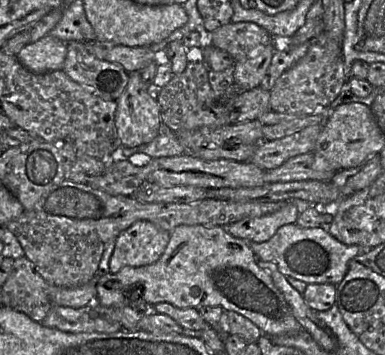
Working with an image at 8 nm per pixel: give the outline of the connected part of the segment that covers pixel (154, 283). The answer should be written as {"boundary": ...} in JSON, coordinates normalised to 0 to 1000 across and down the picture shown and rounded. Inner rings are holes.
{"boundary":[[[460,637],[442,654],[439,682],[405,738],[358,752],[325,749],[301,769],[281,766],[252,777],[249,820],[249,848],[268,865],[348,865],[351,848],[366,834],[387,865],[418,851],[465,868],[574,865],[582,876],[605,876],[644,896],[694,946],[766,941],[787,930],[696,761],[673,746],[647,679],[605,668],[587,639],[577,637]],[[356,803],[366,806],[366,820],[356,831],[348,828],[348,842],[340,845],[332,825]]]}

